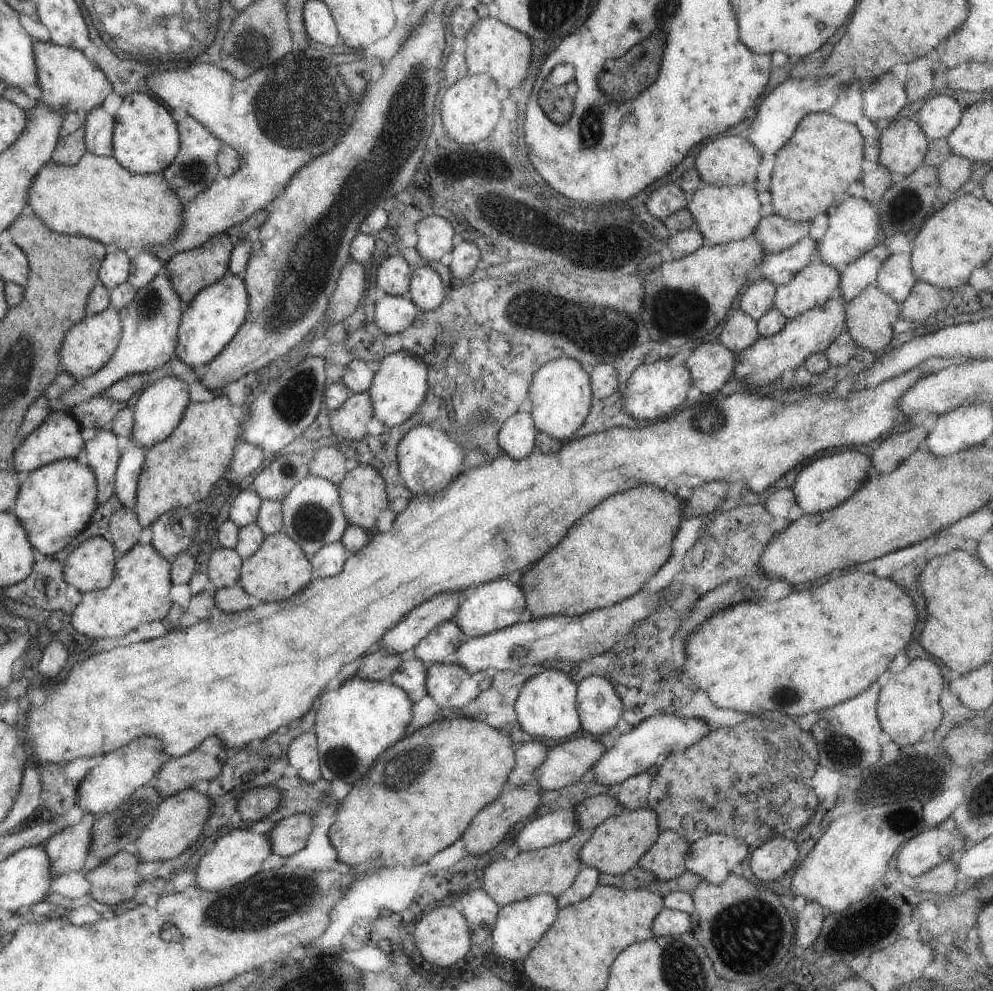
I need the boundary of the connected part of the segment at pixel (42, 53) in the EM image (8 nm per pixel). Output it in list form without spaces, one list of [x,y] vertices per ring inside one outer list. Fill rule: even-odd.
[[[33,41],[33,66],[35,80],[41,97],[39,101],[49,110],[57,114],[69,114],[75,110],[85,110],[85,113],[97,108],[102,100],[111,92],[111,84],[107,77],[92,62],[87,60],[80,50],[51,44],[50,41]]]

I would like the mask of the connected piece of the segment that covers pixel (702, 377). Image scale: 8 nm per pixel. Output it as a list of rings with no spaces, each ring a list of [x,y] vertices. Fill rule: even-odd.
[[[699,342],[699,345],[687,356],[683,366],[689,372],[692,386],[700,390],[702,397],[713,396],[731,377],[733,366],[735,366],[735,355],[721,343]]]

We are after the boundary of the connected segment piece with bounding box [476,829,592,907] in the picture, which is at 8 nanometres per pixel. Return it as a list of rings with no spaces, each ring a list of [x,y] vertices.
[[[579,829],[563,842],[531,851],[519,851],[511,860],[498,858],[483,869],[481,880],[476,887],[500,907],[527,898],[532,894],[543,893],[557,896],[575,880],[575,876],[581,868],[579,850],[589,840],[591,833],[592,830]]]

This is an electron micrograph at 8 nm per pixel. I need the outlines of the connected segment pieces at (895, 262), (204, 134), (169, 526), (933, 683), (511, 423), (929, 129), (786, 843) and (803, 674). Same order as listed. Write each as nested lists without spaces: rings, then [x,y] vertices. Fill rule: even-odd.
[[[889,254],[875,274],[874,285],[881,292],[888,294],[898,305],[903,302],[916,281],[909,262],[910,254]]]
[[[186,116],[179,120],[179,122],[176,122],[176,129],[178,132],[179,148],[177,148],[177,154],[171,160],[171,164],[163,168],[162,174],[165,182],[167,182],[167,186],[169,186],[169,190],[181,202],[187,202],[187,200],[195,198],[197,194],[201,194],[214,181],[214,178],[219,176],[216,156],[222,143],[207,128],[203,128],[197,120],[193,120],[191,116]]]
[[[179,508],[164,512],[149,528],[149,532],[151,532],[149,544],[157,550],[157,554],[169,562],[187,550],[191,544],[192,538],[181,536],[180,528],[177,526],[177,522],[184,512],[186,509]]]
[[[915,658],[901,672],[889,676],[877,695],[875,710],[880,730],[891,742],[900,747],[911,746],[939,726],[943,710],[938,700],[945,684],[941,674],[941,669],[931,660]]]
[[[515,412],[505,419],[497,433],[500,450],[512,459],[522,459],[531,454],[535,448],[535,434],[538,430],[533,426],[530,413]]]
[[[927,96],[921,108],[913,114],[913,119],[930,141],[944,139],[957,126],[962,109],[951,96]]]
[[[782,835],[765,840],[749,854],[749,868],[752,875],[769,882],[783,876],[797,858],[797,844]]]
[[[853,570],[849,574],[841,574],[837,578],[831,578],[831,580],[823,582],[821,586],[815,586],[815,588],[809,588],[809,590],[791,592],[791,594],[783,596],[781,600],[775,600],[775,602],[765,602],[765,600],[759,600],[759,598],[757,600],[741,600],[731,604],[731,606],[727,606],[727,608],[715,611],[715,614],[711,614],[705,622],[697,624],[693,632],[690,633],[690,638],[687,638],[687,642],[683,646],[683,662],[680,666],[679,680],[684,683],[684,679],[691,679],[691,682],[693,682],[692,688],[703,690],[707,700],[710,700],[711,704],[717,706],[717,708],[729,708],[729,710],[735,710],[735,712],[753,710],[753,713],[759,712],[759,714],[763,711],[768,711],[771,714],[781,714],[792,718],[810,712],[818,713],[859,694],[881,672],[885,672],[885,668],[893,660],[893,656],[897,652],[901,652],[909,644],[913,628],[915,628],[915,620],[917,620],[915,604],[913,604],[913,600],[907,596],[907,592],[901,586],[897,586],[889,578],[877,578],[875,574]]]

